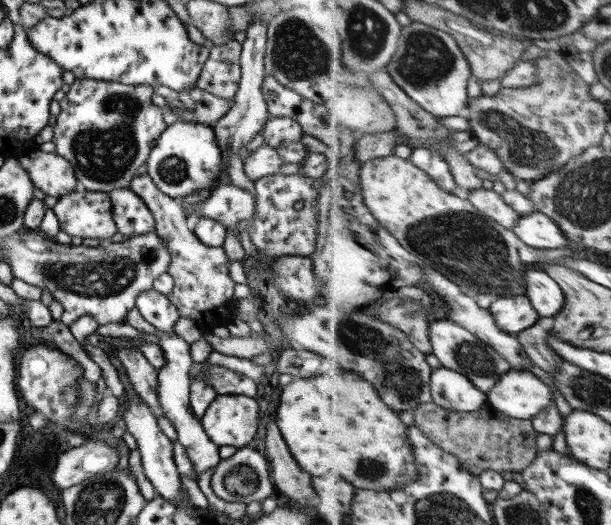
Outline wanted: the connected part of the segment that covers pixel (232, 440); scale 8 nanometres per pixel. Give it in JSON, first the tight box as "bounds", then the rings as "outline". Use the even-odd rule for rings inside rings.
{"bounds":[200,395,258,448],"outline":[[[217,395],[200,418],[205,435],[218,448],[250,446],[257,430],[258,406],[254,397]]]}

